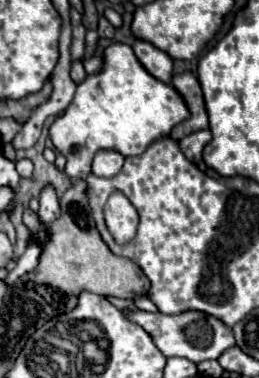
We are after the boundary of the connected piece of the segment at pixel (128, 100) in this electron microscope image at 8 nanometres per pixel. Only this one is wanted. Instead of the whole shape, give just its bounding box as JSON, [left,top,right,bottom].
[50,44,188,180]

